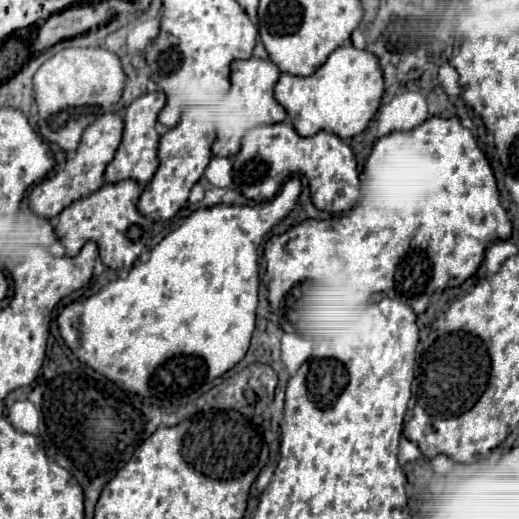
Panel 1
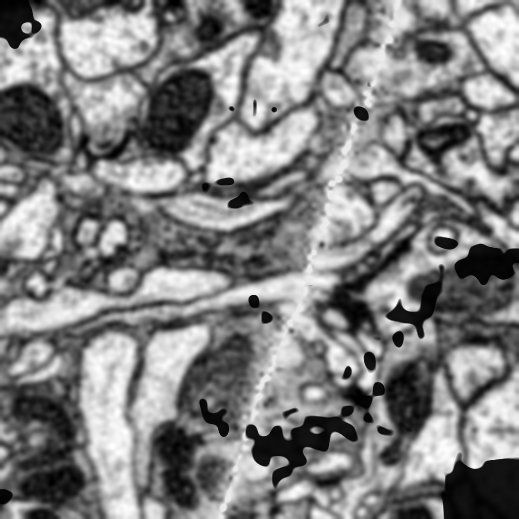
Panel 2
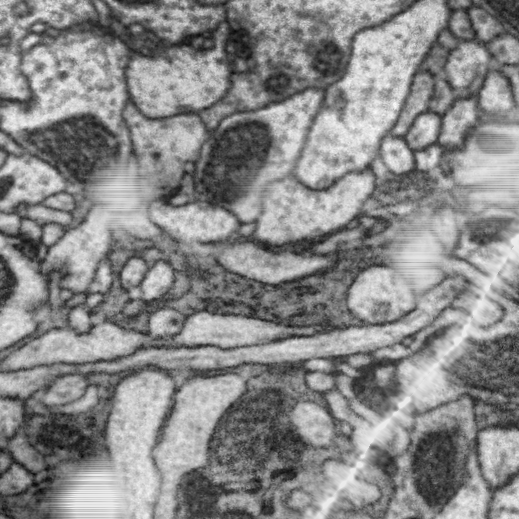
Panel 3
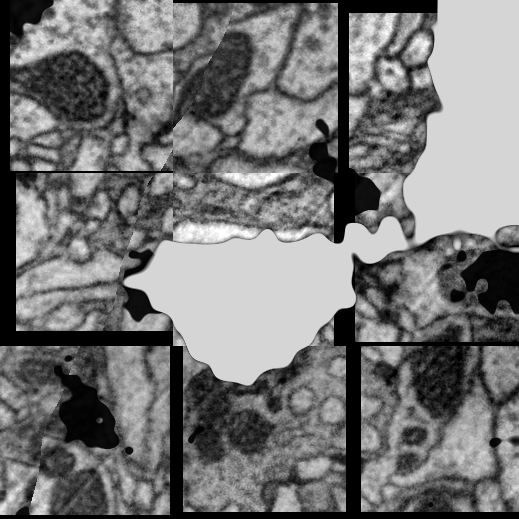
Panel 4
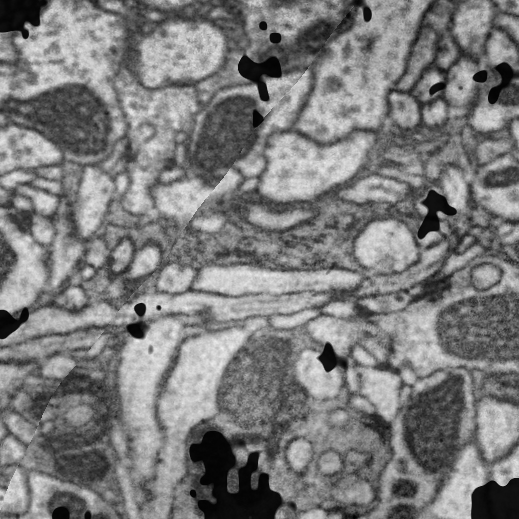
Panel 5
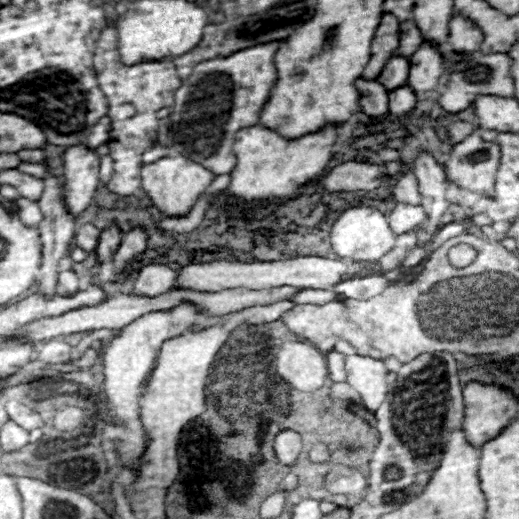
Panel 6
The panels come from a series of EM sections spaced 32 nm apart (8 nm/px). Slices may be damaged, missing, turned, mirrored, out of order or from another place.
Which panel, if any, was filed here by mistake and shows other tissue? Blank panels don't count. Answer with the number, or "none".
1

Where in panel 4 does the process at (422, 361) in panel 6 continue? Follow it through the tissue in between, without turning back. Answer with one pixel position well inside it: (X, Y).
(429, 386)

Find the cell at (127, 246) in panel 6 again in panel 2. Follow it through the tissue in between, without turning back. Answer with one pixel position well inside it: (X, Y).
(115, 236)

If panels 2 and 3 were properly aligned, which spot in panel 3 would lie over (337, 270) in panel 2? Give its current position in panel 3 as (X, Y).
(373, 350)

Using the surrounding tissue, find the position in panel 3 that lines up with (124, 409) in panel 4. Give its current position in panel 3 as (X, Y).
(129, 504)

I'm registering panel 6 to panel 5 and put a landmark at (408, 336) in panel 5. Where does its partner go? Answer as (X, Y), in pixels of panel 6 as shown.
(389, 321)

